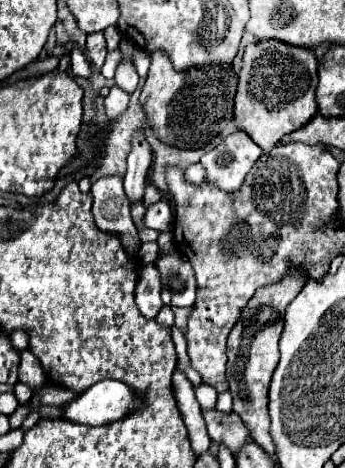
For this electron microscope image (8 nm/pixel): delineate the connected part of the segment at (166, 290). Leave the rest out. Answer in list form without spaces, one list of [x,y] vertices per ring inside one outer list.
[[[169,251],[155,261],[161,277],[161,299],[169,307],[191,307],[197,285],[189,259],[179,251]]]

